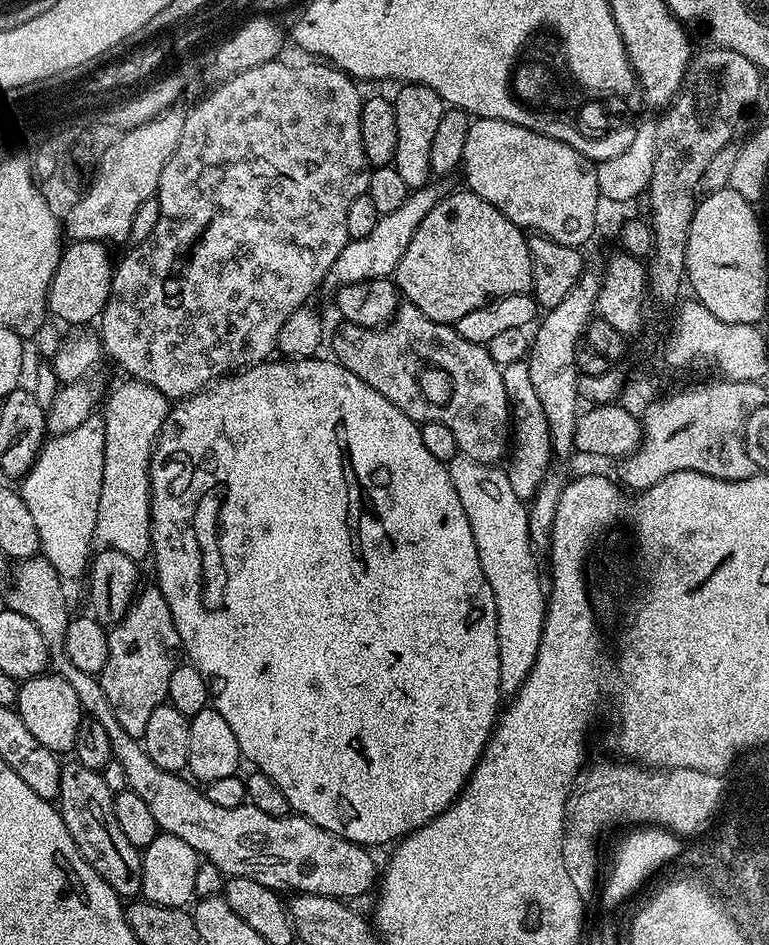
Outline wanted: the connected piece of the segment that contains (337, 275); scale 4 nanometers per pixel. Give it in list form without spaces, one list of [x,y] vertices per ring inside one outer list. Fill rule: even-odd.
[[[429,182],[423,188],[409,191],[406,202],[402,202],[398,210],[381,216],[378,226],[374,226],[366,238],[349,240],[342,254],[334,258],[334,266],[330,266],[328,271],[328,280],[336,283],[336,286],[343,286],[391,277],[398,262],[402,262],[402,254],[406,254],[406,246],[410,246],[410,238],[414,238],[414,230],[422,226],[422,218],[426,218],[426,214],[430,214],[430,210],[434,210],[436,203],[442,199],[442,191],[435,183]]]

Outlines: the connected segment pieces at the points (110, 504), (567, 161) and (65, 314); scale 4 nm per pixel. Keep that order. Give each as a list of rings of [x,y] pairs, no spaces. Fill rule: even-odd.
[[[125,379],[125,384],[108,400],[102,419],[104,422],[104,469],[102,470],[102,494],[98,498],[98,522],[95,543],[103,548],[113,548],[137,562],[147,561],[152,551],[152,487],[148,467],[152,464],[152,450],[160,437],[162,426],[168,417],[170,401],[154,386],[141,380]]]
[[[472,120],[466,134],[466,150],[462,173],[467,191],[478,194],[494,206],[510,222],[529,233],[545,236],[562,246],[580,248],[596,232],[596,215],[600,212],[602,197],[598,190],[596,164],[586,159],[574,146],[546,134],[538,134],[526,126],[505,120]]]
[[[72,240],[71,243],[61,251],[60,254],[60,261],[58,262],[58,270],[54,270],[54,278],[50,282],[50,290],[48,291],[48,311],[54,317],[57,316],[60,320],[65,320],[68,324],[84,324],[80,326],[88,326],[88,324],[97,319],[101,310],[106,306],[106,302],[110,298],[110,286],[112,285],[112,273],[114,271],[114,260],[111,260],[108,257],[108,251],[110,251],[109,245],[107,243],[101,242],[99,240]]]

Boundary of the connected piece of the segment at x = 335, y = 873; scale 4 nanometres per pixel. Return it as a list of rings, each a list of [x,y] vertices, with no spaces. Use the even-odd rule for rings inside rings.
[[[40,554],[19,561],[15,568],[12,589],[4,596],[8,603],[5,604],[7,611],[22,614],[30,618],[34,626],[38,626],[48,647],[51,667],[66,682],[70,682],[74,694],[78,694],[81,709],[105,727],[106,735],[110,738],[113,761],[121,763],[126,770],[126,782],[131,794],[144,803],[145,810],[152,815],[160,832],[182,838],[182,842],[187,842],[197,856],[218,866],[225,877],[253,879],[262,886],[275,888],[281,894],[305,892],[348,902],[353,899],[351,896],[360,896],[371,884],[373,887],[377,883],[378,864],[376,868],[367,847],[350,842],[310,822],[305,816],[275,816],[272,812],[255,808],[251,802],[238,806],[218,806],[210,802],[207,791],[201,790],[191,779],[157,766],[150,759],[150,754],[146,754],[143,743],[137,737],[126,734],[118,718],[114,718],[114,710],[106,699],[106,690],[102,690],[99,679],[86,674],[86,670],[78,670],[78,666],[74,666],[66,654],[70,611],[68,600],[64,597],[65,581]]]

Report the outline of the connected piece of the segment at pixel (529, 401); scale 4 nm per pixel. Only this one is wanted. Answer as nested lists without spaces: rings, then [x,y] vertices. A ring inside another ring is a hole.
[[[520,358],[508,364],[505,363],[501,372],[503,385],[506,387],[510,417],[510,451],[504,469],[514,494],[518,495],[520,500],[528,502],[540,489],[540,484],[549,473],[550,460],[554,458],[549,436],[549,422],[546,420],[542,402],[535,393],[527,361]]]

